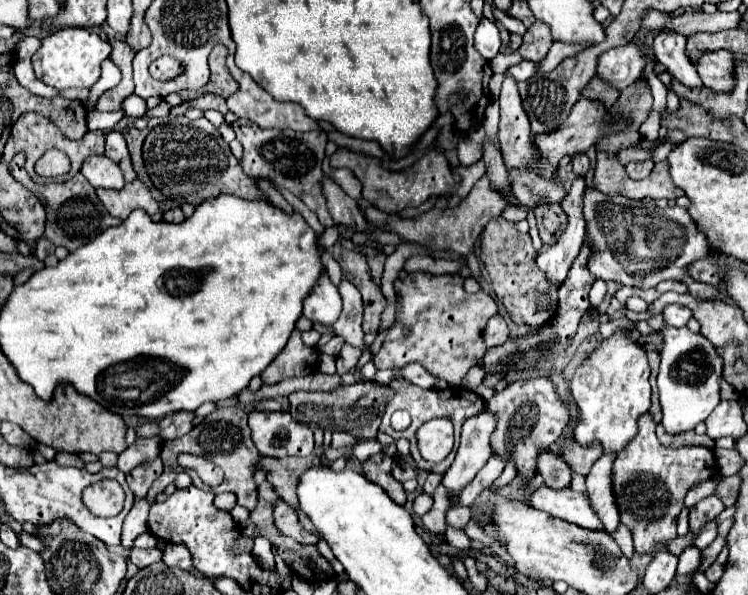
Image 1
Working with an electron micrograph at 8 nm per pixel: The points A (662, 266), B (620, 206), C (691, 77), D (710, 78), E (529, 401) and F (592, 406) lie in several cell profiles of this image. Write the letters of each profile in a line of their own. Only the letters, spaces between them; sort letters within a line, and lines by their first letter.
A B
C
D
E
F

